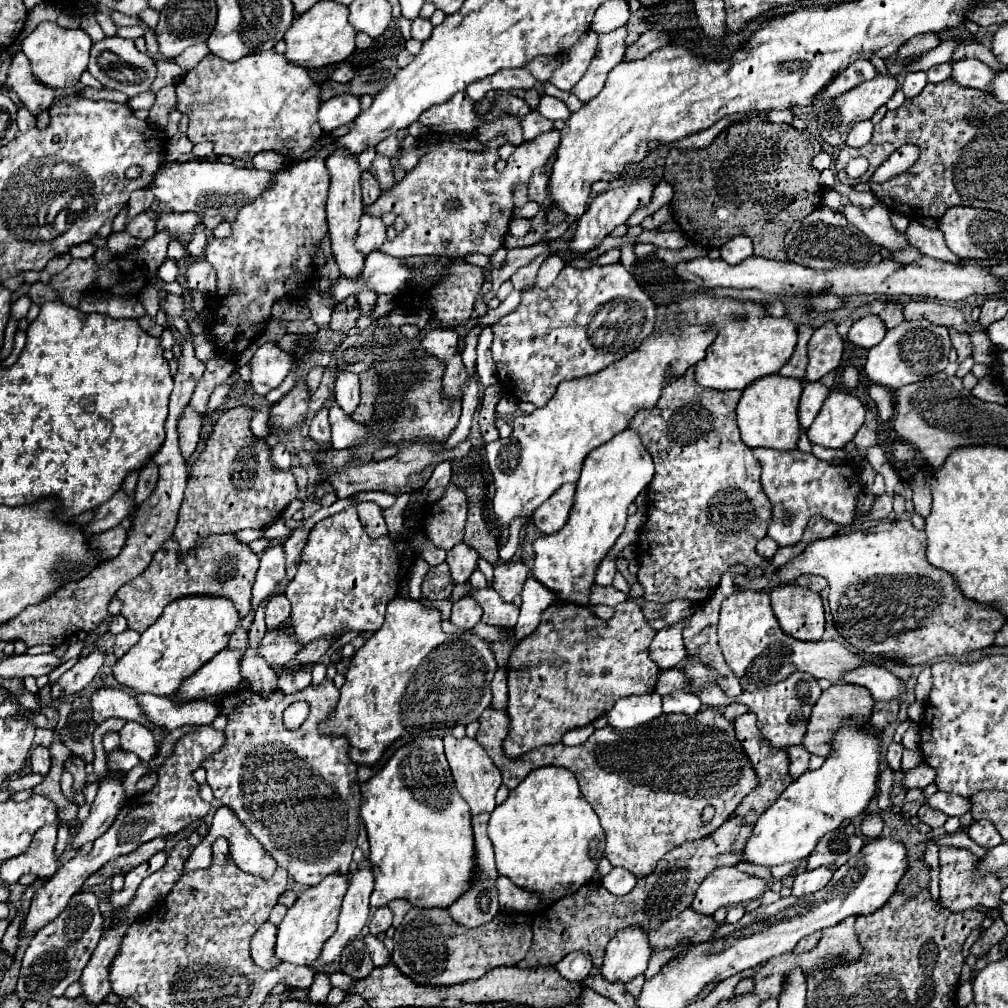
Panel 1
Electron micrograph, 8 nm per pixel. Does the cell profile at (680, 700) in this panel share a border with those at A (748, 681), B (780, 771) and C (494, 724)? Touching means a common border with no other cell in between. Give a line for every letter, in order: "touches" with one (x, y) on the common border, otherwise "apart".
A: apart
B: apart
C: touches (682, 713)

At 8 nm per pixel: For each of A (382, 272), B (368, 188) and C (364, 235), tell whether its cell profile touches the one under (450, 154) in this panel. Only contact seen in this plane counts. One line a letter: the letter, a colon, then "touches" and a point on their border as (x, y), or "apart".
A: touches (389, 254)
B: touches (375, 200)
C: touches (371, 215)

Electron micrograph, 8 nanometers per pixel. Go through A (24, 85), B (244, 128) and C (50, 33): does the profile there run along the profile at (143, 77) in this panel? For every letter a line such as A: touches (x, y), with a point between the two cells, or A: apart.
A: apart
B: apart
C: touches (89, 56)

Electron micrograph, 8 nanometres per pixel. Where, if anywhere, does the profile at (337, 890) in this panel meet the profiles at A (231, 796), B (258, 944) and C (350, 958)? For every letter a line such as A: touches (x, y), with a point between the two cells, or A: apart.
A: touches (325, 877)
B: touches (274, 946)
C: apart

